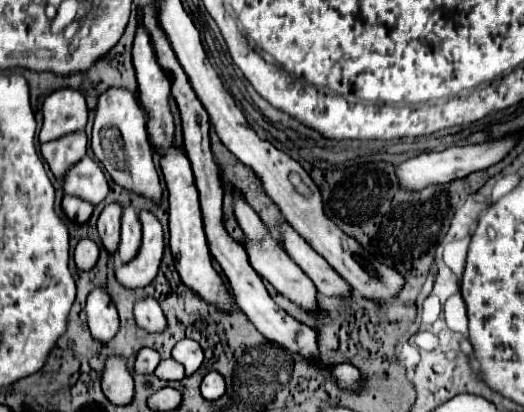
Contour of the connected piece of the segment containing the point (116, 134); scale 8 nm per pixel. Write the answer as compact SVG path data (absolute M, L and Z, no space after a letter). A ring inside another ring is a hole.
M118 88L106 90L106 94L98 98L90 146L96 158L100 160L100 164L104 166L104 170L118 186L126 188L128 192L140 194L152 200L154 204L160 204L162 186L152 162L152 148L146 134L146 118L136 98L128 90L118 90Z

